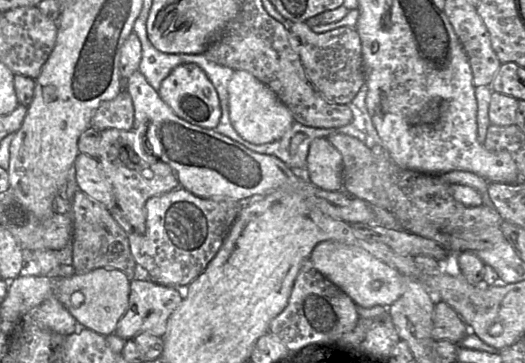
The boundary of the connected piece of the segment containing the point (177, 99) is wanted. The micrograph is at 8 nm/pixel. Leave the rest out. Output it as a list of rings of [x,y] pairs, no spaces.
[[[194,63],[175,67],[161,82],[158,94],[178,117],[193,125],[215,129],[220,121],[222,110],[218,93],[206,73]]]

